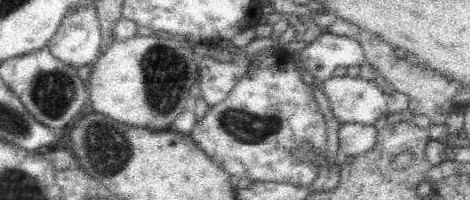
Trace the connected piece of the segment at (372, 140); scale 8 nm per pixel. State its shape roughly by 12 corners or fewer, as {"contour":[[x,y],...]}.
{"contour":[[340,125],[340,153],[346,157],[372,151],[374,125]]}

